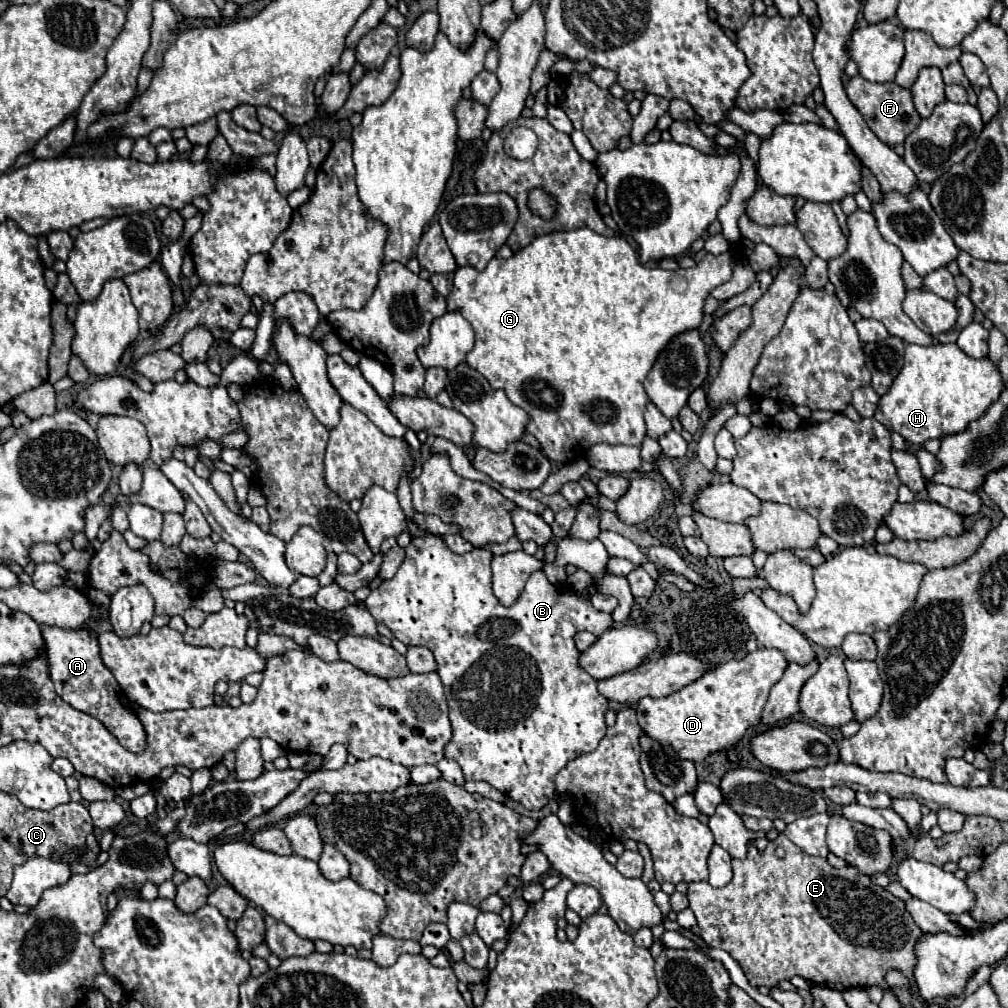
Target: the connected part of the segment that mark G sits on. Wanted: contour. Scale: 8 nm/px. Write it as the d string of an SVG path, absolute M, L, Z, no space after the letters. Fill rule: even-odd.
M587 227L573 229L573 231L559 231L559 233L549 233L533 239L527 247L521 251L513 253L509 259L493 257L489 265L483 271L475 271L475 267L459 267L455 271L453 279L453 289L447 297L447 311L459 311L473 327L475 331L475 347L467 353L467 365L475 371L479 371L493 389L503 389L509 397L511 403L517 407L525 409L529 415L529 423L525 425L525 431L535 435L535 439L541 445L541 451L557 463L569 463L575 459L581 459L587 455L587 451L597 445L597 443L607 443L607 445L641 445L643 437L647 435L645 427L645 405L647 405L647 393L643 387L643 381L647 373L651 371L659 351L671 341L673 335L695 329L703 321L703 305L709 295L709 291L725 281L731 279L731 267L733 267L733 255L723 253L719 257L707 255L697 267L691 269L677 269L677 271L665 271L665 269L649 269L637 261L635 249L623 239L623 237L603 237Z

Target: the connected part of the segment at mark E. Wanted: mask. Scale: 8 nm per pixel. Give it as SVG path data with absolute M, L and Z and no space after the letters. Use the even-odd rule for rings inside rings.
M783 833L775 841L769 841L765 851L759 851L751 843L745 859L733 859L733 879L723 889L713 889L709 883L697 881L689 885L687 897L705 943L727 951L741 965L753 987L765 985L771 989L783 979L801 975L811 983L837 991L849 987L865 989L871 985L887 989L883 977L889 967L903 971L913 981L913 945L921 937L921 929L905 911L905 903L851 865L837 869L827 859L807 855ZM779 847L783 849L783 857L777 855Z

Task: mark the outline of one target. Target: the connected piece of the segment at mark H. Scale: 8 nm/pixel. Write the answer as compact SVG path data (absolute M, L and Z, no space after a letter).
M957 343L951 345L905 345L905 365L901 373L895 377L887 395L881 397L879 407L875 411L875 419L881 421L889 431L899 433L903 439L915 445L923 445L927 439L941 439L945 435L959 433L967 427L969 421L979 419L991 403L995 403L1005 389L1003 377L995 363L989 357L973 359L965 355Z

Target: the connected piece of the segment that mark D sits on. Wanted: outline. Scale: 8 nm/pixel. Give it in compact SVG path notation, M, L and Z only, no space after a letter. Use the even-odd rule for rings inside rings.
M757 649L741 661L729 661L705 673L695 683L661 699L645 697L637 703L641 729L663 745L671 745L681 759L701 761L709 753L737 743L763 711L771 687L783 677L787 659L779 649Z

